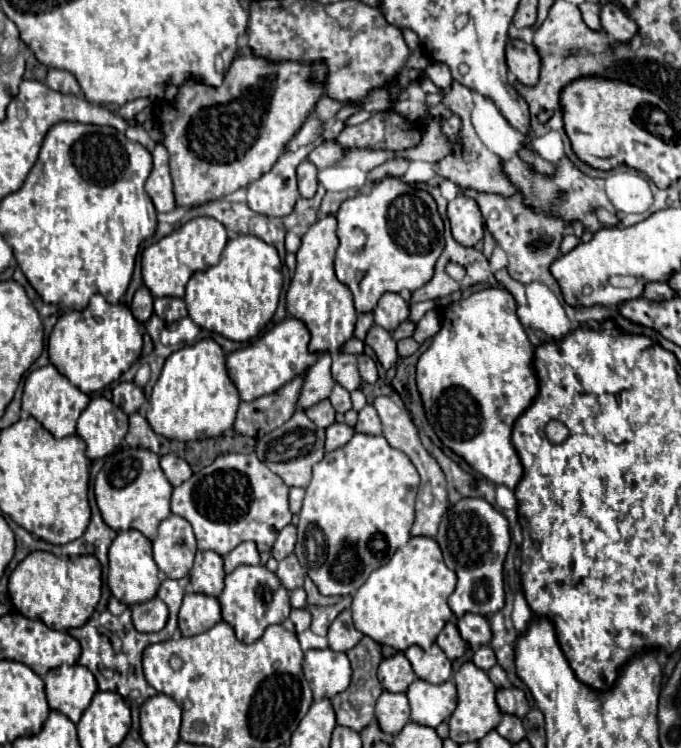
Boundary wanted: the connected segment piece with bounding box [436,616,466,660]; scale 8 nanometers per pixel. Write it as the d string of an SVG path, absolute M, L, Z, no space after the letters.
M452 616L448 620L448 624L444 626L444 630L438 634L438 646L444 650L444 654L454 660L454 658L460 658L464 652L466 652L466 642L462 640L460 632L458 632L458 626L456 626L458 618Z

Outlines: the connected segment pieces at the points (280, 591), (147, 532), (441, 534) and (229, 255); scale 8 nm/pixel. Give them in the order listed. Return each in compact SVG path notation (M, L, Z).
M262 564L238 566L234 572L230 572L226 576L226 586L218 600L222 606L222 618L234 626L238 640L246 644L256 642L270 624L282 624L292 610L288 590L278 580L278 576Z
M118 448L116 452L112 452L102 470L96 476L94 482L94 494L96 494L96 502L98 508L102 512L104 522L114 528L114 530L130 530L136 528L140 530L146 538L154 540L156 536L156 528L158 524L170 516L170 494L172 494L172 486L166 480L162 468L160 468L160 456L154 456L154 452L146 452L146 448Z
M462 498L444 514L436 540L442 548L446 566L452 568L458 576L456 590L448 598L452 612L458 618L462 618L466 612L480 616L500 612L504 608L502 566L510 546L508 520L484 498Z
M240 234L232 240L228 240L228 244L220 256L220 262L216 266L206 268L204 272L196 272L190 278L190 282L186 284L184 302L188 308L188 316L200 328L206 328L210 332L218 332L234 342L246 342L246 340L256 338L266 328L266 324L272 320L276 306L278 306L280 292L282 292L282 262L280 262L276 248L256 236Z

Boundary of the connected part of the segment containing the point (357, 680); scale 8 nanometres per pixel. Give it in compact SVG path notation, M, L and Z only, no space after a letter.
M364 636L346 654L348 654L352 670L354 670L352 672L352 684L344 692L340 692L338 696L332 698L332 706L334 706L336 720L340 726L348 726L348 728L360 732L362 728L366 728L374 720L374 704L376 704L378 696L382 694L382 684L376 678L378 664L382 662L382 652L380 652L380 644L376 640L370 640L368 636Z

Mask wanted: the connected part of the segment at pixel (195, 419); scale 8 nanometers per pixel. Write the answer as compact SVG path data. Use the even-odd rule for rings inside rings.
M204 338L192 346L184 346L170 354L164 362L162 374L152 390L146 420L154 432L168 440L202 440L222 436L232 428L240 404L238 390L226 370L226 354L212 340Z

